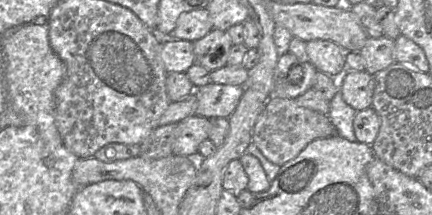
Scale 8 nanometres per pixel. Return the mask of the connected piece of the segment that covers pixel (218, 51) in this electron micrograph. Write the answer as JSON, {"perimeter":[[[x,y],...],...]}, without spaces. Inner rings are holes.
{"perimeter":[[[213,28],[203,38],[193,43],[194,64],[208,71],[214,71],[227,65],[232,46],[226,31]]]}

